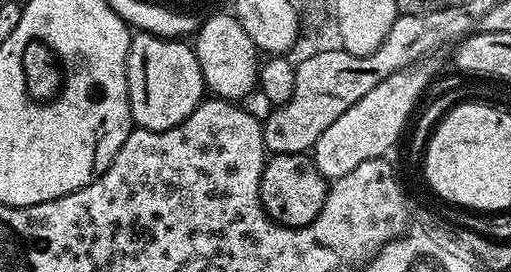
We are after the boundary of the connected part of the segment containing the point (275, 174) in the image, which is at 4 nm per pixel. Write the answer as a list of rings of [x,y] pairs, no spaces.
[[[307,153],[273,154],[260,172],[260,203],[272,221],[280,226],[305,226],[322,212],[329,183],[318,172]]]

